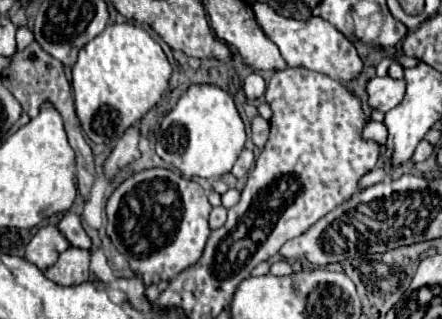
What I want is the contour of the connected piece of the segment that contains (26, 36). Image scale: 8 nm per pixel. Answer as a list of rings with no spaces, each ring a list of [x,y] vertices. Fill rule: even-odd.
[[[19,27],[16,32],[17,50],[22,50],[34,40],[33,33],[27,27]]]

